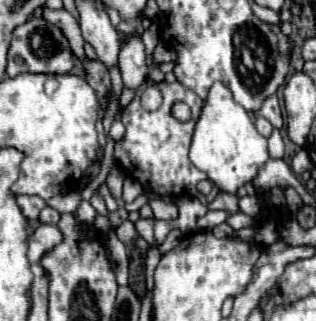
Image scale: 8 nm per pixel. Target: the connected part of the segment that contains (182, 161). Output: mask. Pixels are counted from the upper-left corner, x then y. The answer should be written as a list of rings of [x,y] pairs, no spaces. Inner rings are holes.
[[[158,83],[158,89],[162,91],[164,103],[160,105],[158,111],[144,111],[140,105],[140,91],[136,91],[136,97],[132,99],[132,103],[128,103],[124,107],[124,113],[120,115],[124,127],[126,127],[126,135],[124,141],[116,143],[114,147],[114,161],[118,163],[118,167],[122,167],[126,171],[128,177],[136,179],[142,187],[158,193],[158,195],[168,195],[168,197],[196,197],[200,203],[210,203],[216,195],[218,195],[218,187],[214,185],[212,191],[208,195],[198,193],[196,185],[200,181],[206,179],[206,175],[202,171],[198,171],[192,161],[188,159],[188,147],[190,147],[190,139],[194,133],[194,125],[200,117],[202,105],[204,101],[190,89],[186,89],[184,85],[176,83]],[[174,101],[184,101],[192,107],[192,119],[188,123],[180,123],[170,115],[172,103]]]

